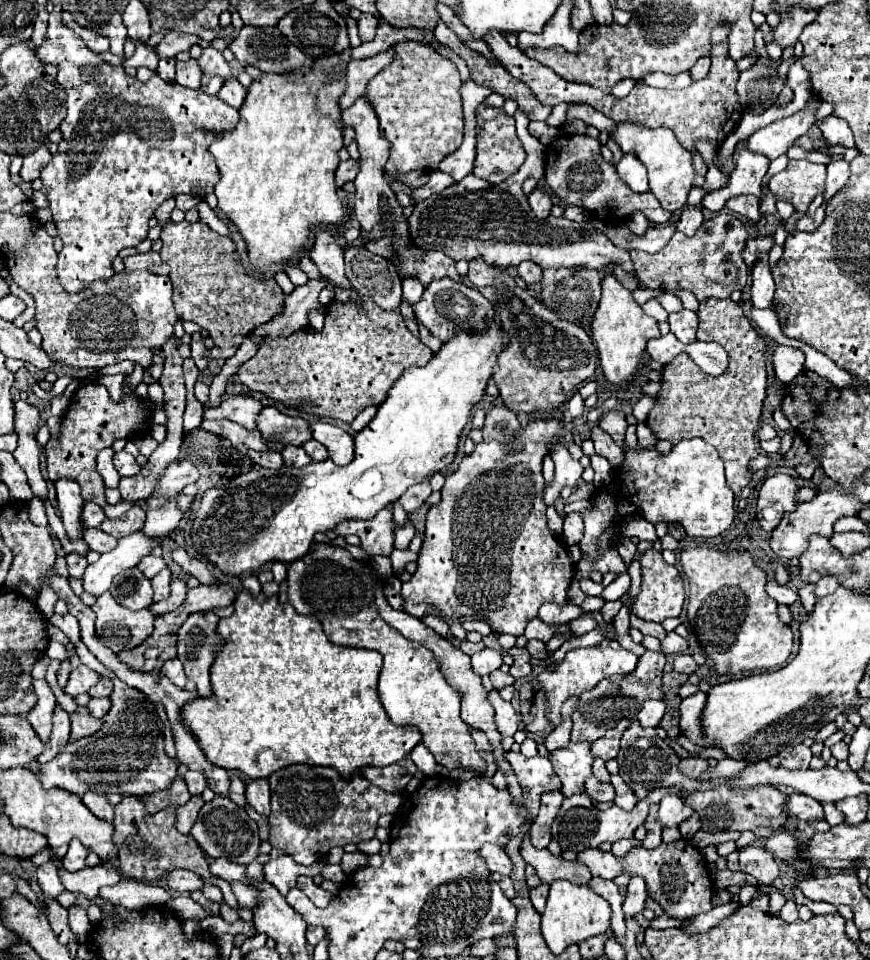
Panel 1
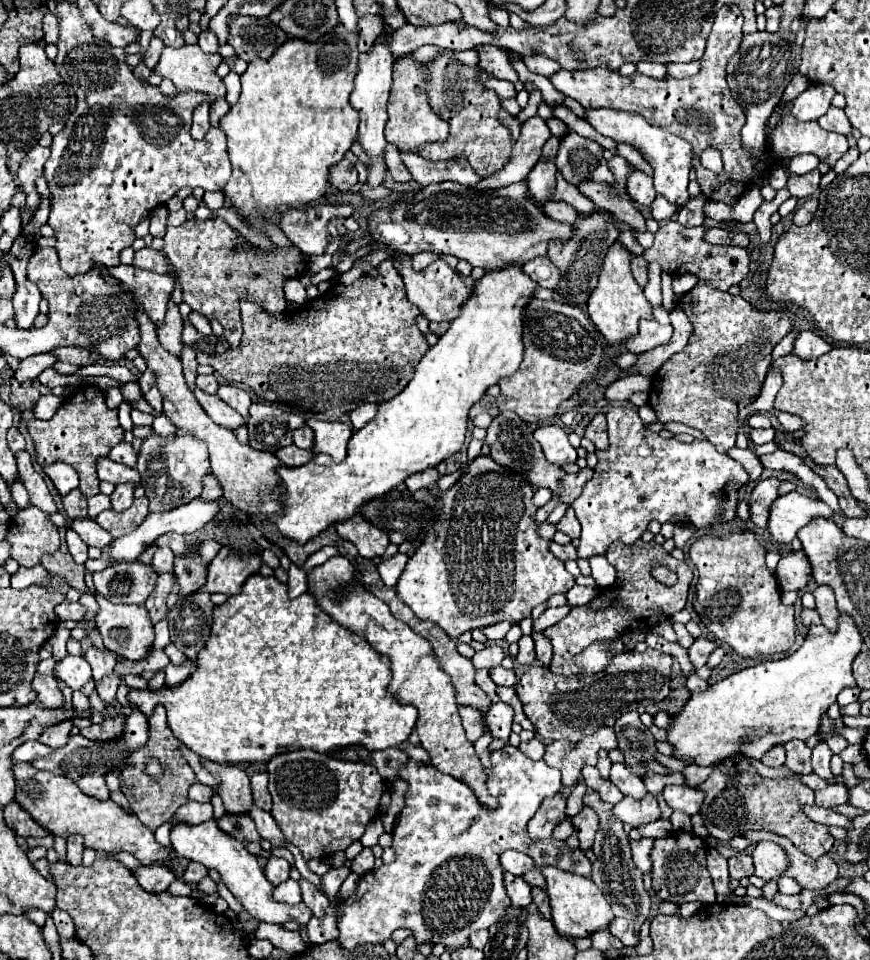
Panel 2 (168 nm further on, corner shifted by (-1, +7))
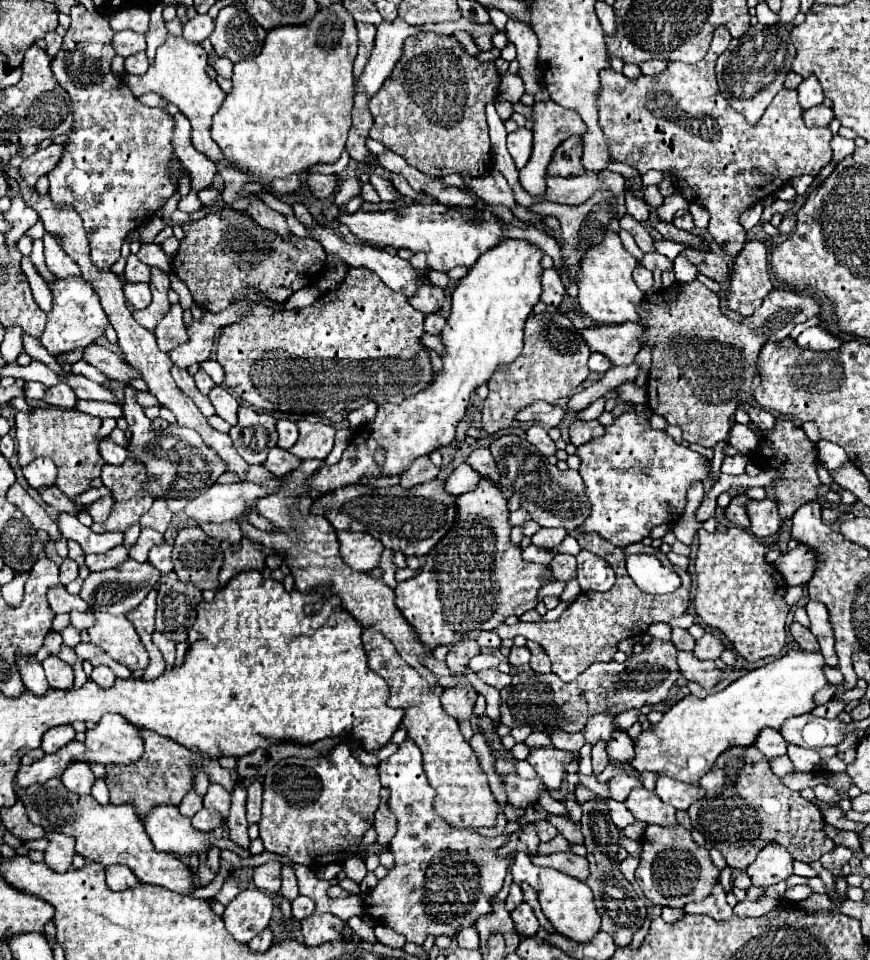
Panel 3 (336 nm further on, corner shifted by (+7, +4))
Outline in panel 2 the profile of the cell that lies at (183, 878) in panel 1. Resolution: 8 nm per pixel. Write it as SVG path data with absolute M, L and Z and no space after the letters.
M142 865L134 871L134 877L148 893L162 893L176 879L176 873L166 865Z

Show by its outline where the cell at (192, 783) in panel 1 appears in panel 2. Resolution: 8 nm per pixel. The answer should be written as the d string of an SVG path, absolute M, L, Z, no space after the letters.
M194 783L190 787L190 799L192 801L210 801L210 797L212 797L212 787L202 785L202 783Z

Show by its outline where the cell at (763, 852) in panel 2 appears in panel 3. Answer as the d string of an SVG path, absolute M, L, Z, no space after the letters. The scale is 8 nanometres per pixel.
M780 844L766 846L758 858L746 868L750 880L754 886L772 886L780 880L786 880L792 874L792 862L794 858L790 852Z

